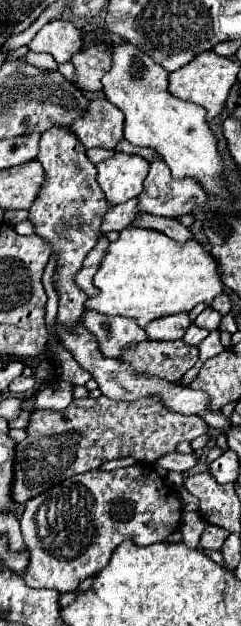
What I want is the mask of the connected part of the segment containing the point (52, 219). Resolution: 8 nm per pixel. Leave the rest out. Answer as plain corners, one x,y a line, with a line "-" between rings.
54,126
42,134
38,162
44,168
44,184
28,210
28,220
34,224
34,232
52,246
52,254
56,256
54,286
60,298
58,324
76,326
76,322
80,322
84,314
82,302
88,296
78,290
74,276
82,268
88,252
102,236
100,224
110,204
96,182
96,166
88,160
86,148
78,142
78,138
74,138
74,134
70,134
62,126

